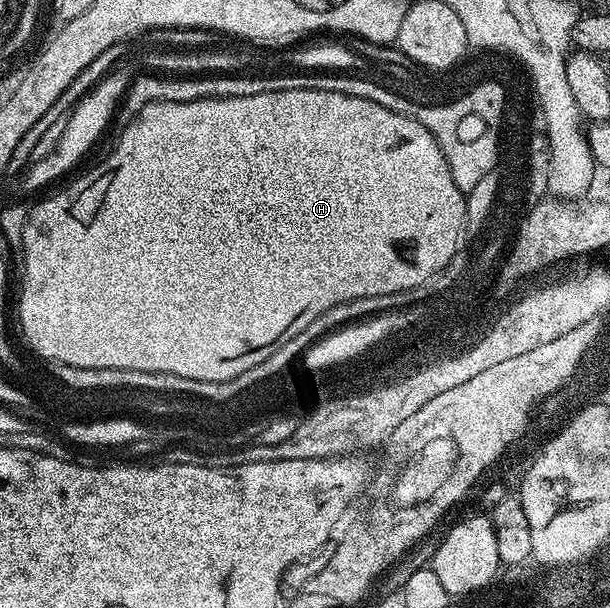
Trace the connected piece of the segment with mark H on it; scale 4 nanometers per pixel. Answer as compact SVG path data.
M276 90L248 94L244 98L204 98L196 102L156 102L144 106L144 110L131 124L121 129L122 137L114 144L114 149L99 162L95 168L78 176L67 188L51 194L47 200L39 202L35 208L29 209L26 225L22 231L22 297L18 300L18 320L22 323L22 332L30 343L30 348L46 362L66 363L74 367L115 368L116 370L164 371L165 374L176 374L181 378L198 379L200 382L224 382L244 374L244 370L252 370L252 366L260 366L264 358L276 354L284 342L296 338L300 330L312 326L320 314L327 312L332 306L343 304L356 298L372 298L393 292L412 290L420 286L428 278L439 275L444 266L447 267L455 256L459 245L458 235L460 224L466 216L467 193L460 191L456 182L452 182L450 167L446 155L436 142L433 134L420 122L408 118L404 114L396 114L384 106L376 106L376 102L368 102L368 98L356 98L339 92L328 90Z

